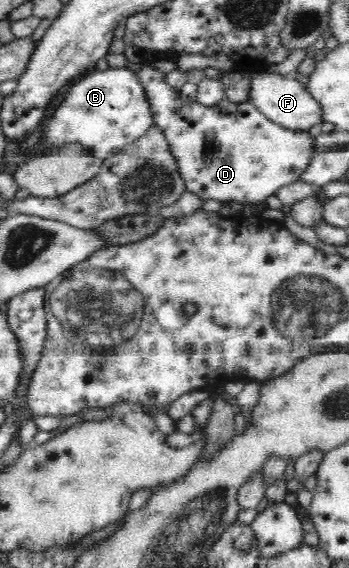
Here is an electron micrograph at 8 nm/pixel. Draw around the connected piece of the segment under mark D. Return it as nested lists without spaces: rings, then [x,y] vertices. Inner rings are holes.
[[[143,59],[144,65],[137,72],[150,101],[153,123],[164,132],[169,152],[176,158],[181,177],[188,191],[198,197],[210,197],[216,201],[258,203],[280,188],[302,179],[302,173],[311,163],[314,152],[313,136],[306,132],[282,127],[266,117],[253,103],[234,103],[228,98],[211,106],[185,101],[180,90],[166,82],[166,74],[154,66],[155,60]]]

